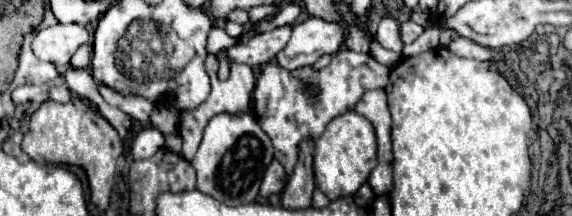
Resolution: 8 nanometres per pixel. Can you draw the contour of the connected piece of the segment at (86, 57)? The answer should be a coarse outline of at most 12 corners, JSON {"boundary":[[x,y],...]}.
{"boundary":[[82,44],[71,58],[74,68],[90,66],[90,44]]}

